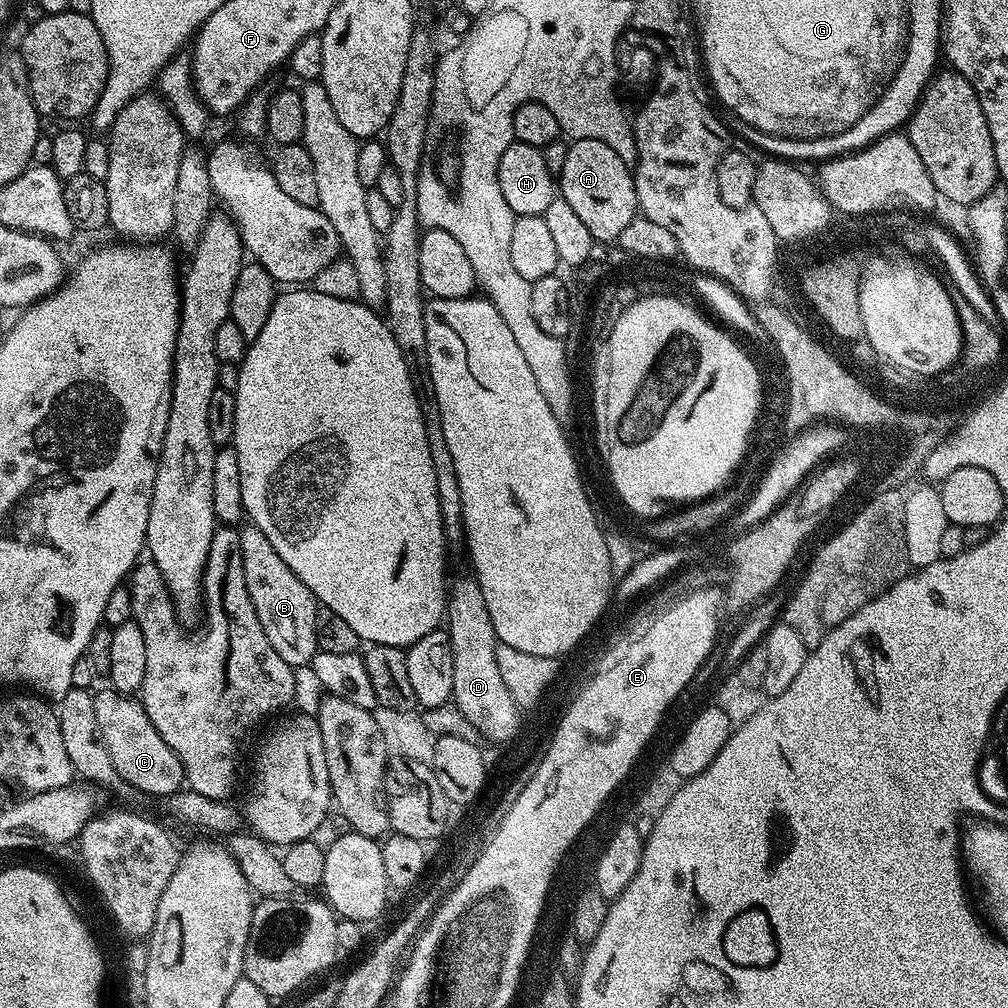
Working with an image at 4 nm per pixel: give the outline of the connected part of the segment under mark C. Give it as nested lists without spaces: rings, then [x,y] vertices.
[[[105,686],[94,695],[94,710],[98,714],[98,730],[110,754],[110,762],[114,762],[114,770],[118,770],[123,780],[130,782],[137,793],[144,795],[145,792],[148,796],[167,798],[181,791],[185,783],[182,762],[162,740],[162,734],[154,730],[154,722],[150,722],[139,699]]]

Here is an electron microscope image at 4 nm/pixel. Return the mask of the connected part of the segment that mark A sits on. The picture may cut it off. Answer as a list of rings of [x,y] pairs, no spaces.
[[[594,138],[572,140],[568,144],[566,163],[558,173],[558,196],[578,213],[578,219],[598,242],[619,241],[622,230],[626,230],[638,215],[633,169],[622,162],[606,142],[598,142]]]

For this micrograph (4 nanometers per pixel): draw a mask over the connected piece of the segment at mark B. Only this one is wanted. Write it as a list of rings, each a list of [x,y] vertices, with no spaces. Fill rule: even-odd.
[[[248,522],[239,529],[240,545],[242,546],[242,574],[246,574],[246,590],[250,594],[250,602],[254,602],[254,614],[258,614],[258,622],[262,622],[262,630],[266,630],[266,638],[270,638],[270,646],[282,654],[282,658],[290,665],[311,665],[312,656],[317,652],[316,635],[314,634],[314,618],[318,601],[282,562],[278,550],[270,543],[270,538],[258,530],[258,526]]]

